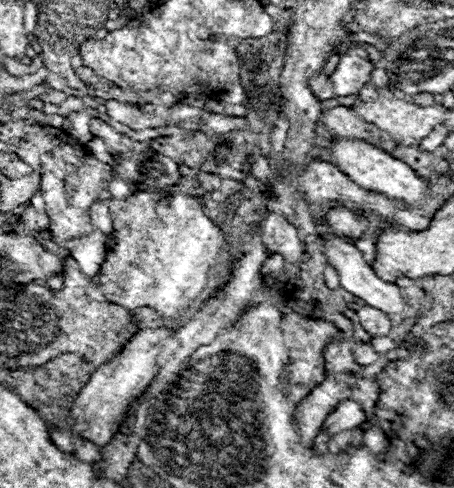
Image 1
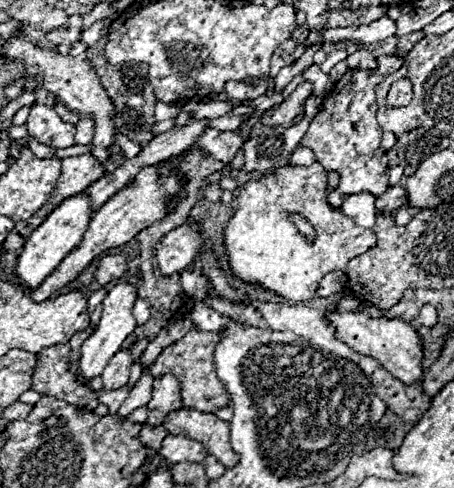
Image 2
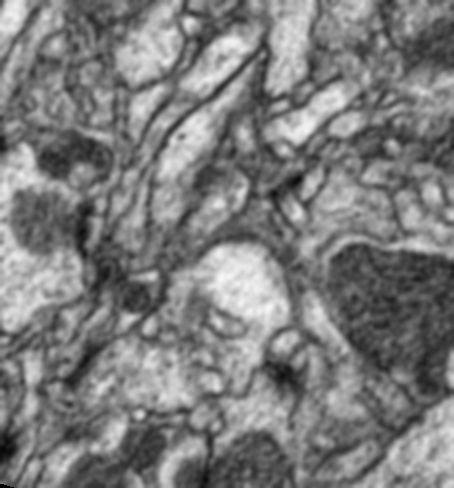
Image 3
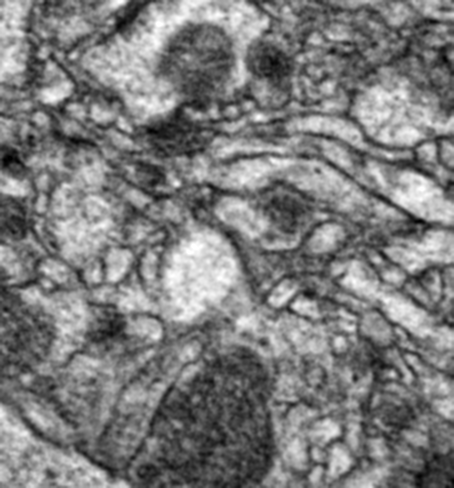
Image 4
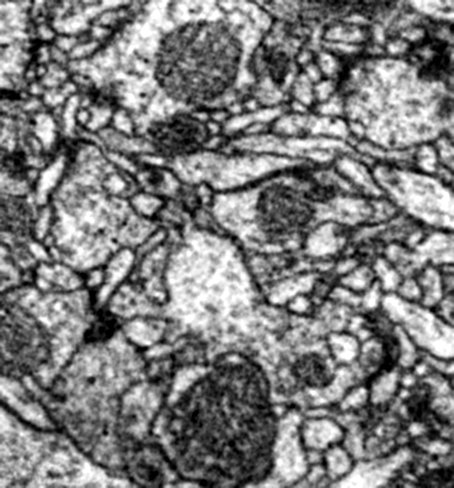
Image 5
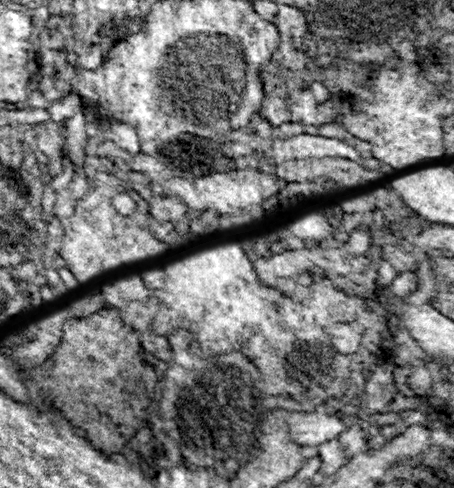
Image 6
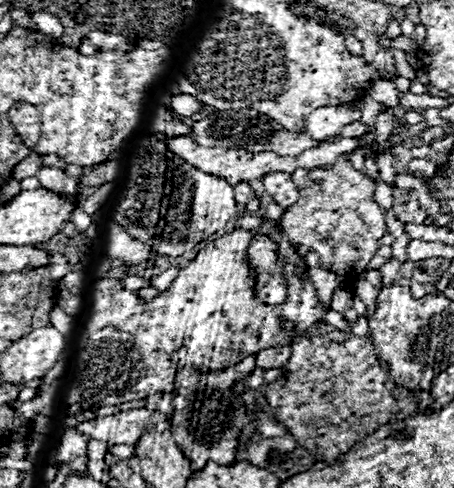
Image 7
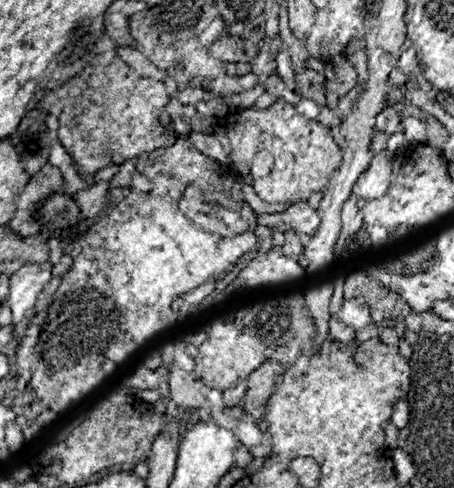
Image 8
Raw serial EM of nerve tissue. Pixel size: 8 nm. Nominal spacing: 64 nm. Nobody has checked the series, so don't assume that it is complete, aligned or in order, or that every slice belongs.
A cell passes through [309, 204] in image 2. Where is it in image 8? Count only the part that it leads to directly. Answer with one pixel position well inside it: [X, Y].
[116, 304]

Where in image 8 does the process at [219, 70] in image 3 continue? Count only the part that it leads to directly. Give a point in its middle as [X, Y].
[205, 454]

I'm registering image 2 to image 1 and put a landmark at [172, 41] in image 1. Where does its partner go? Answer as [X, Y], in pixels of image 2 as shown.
[204, 35]

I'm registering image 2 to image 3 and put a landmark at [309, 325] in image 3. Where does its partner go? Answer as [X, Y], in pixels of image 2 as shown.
[314, 318]

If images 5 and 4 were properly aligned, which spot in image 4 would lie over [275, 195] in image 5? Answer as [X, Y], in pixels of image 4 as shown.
[275, 195]

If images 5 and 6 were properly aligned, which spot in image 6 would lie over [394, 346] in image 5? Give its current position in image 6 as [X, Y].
[390, 337]

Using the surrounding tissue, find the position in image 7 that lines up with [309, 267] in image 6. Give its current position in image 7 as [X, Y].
[113, 275]

